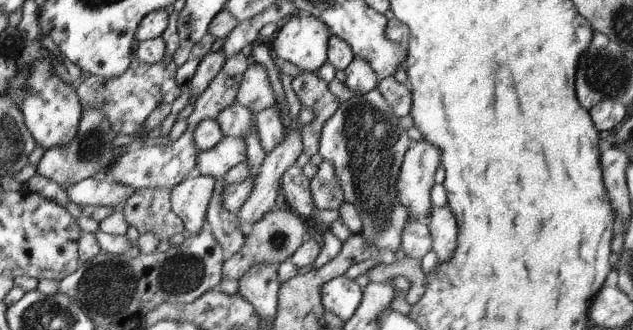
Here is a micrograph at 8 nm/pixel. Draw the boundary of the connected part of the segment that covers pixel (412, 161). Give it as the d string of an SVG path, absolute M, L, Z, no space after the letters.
M423 139L412 142L403 155L395 190L396 199L407 211L409 221L419 218L426 222L431 214L429 192L439 164L438 150Z

